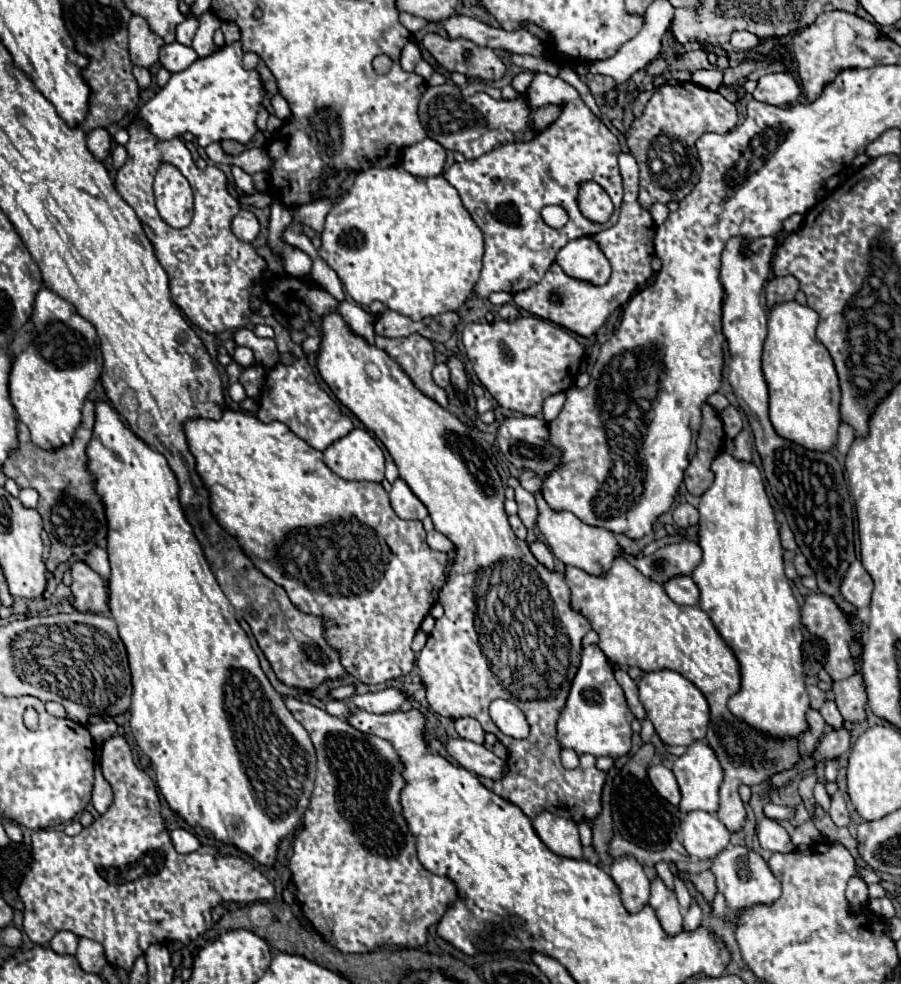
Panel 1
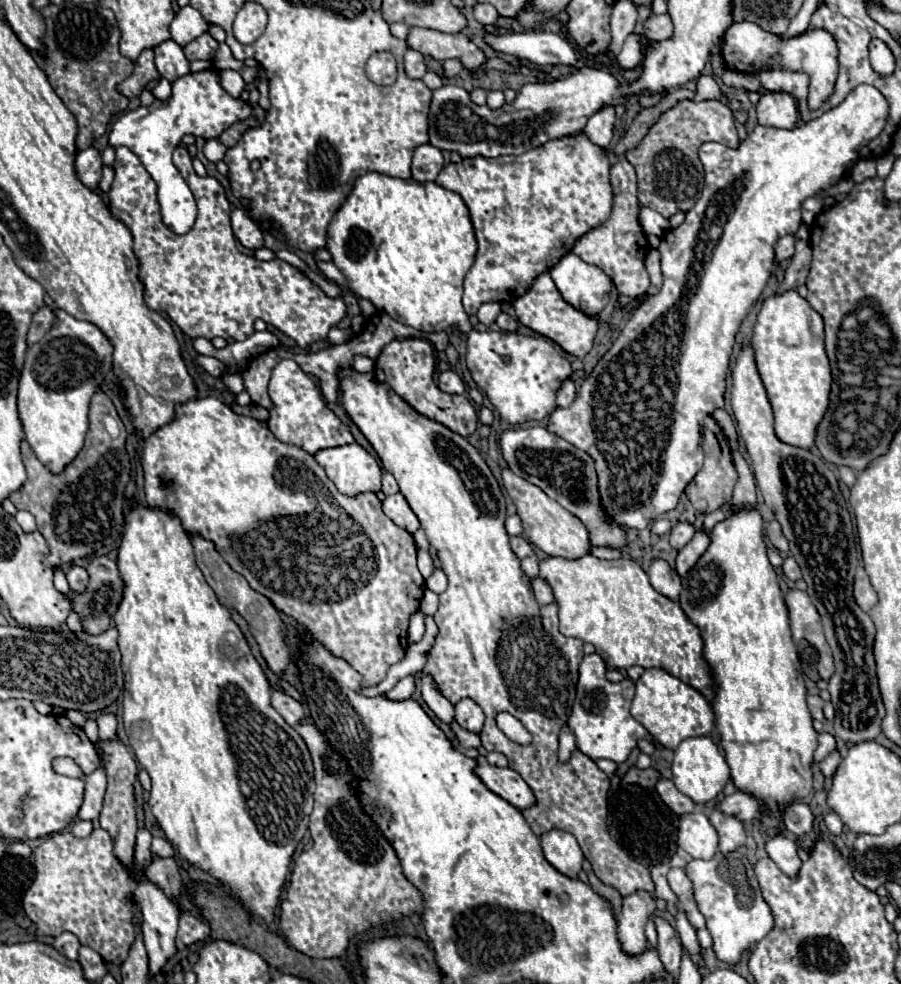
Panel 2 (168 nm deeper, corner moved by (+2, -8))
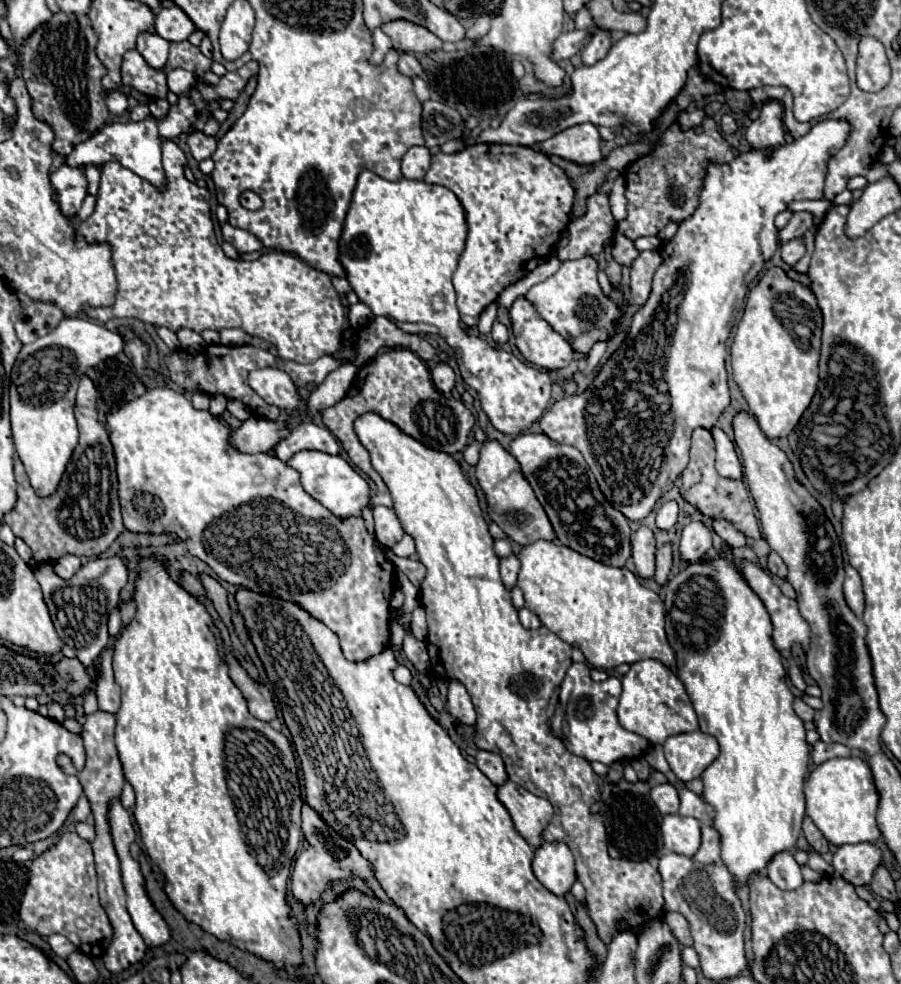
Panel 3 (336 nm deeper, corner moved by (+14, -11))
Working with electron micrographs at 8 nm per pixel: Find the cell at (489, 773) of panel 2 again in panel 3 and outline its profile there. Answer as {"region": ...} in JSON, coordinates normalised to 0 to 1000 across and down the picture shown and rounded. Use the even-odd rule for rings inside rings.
{"region":[[[568,794],[553,798],[553,812],[564,822],[575,847],[588,859],[597,861],[602,857],[599,847],[613,832],[613,818],[588,804],[579,804]]]}

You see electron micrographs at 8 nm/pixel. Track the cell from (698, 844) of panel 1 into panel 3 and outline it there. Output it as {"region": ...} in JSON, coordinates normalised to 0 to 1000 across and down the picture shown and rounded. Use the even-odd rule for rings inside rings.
{"region":[[[739,828],[735,834],[735,853],[741,865],[768,871],[777,861],[777,836],[768,830]]]}

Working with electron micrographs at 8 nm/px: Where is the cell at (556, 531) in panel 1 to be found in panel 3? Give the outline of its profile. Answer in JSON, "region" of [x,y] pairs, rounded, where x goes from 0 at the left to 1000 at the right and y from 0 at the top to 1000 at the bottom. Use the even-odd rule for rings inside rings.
{"region":[[[528,436],[528,446],[535,448],[533,466],[528,471],[528,485],[531,485],[535,499],[539,501],[544,527],[550,529],[555,534],[555,538],[579,556],[584,556],[597,548],[615,550],[617,542],[613,538],[613,532],[610,532],[604,515],[597,511],[590,495],[586,493],[582,483],[577,483],[577,479],[575,479],[577,475],[573,475],[573,466],[568,466],[568,462],[564,462],[564,458],[557,456],[555,450],[542,448],[535,440],[535,436]]]}

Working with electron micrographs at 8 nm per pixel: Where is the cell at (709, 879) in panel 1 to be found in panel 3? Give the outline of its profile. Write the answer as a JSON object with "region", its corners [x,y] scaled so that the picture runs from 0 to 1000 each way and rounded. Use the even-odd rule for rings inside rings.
{"region":[[[739,928],[737,934],[739,934],[739,938],[741,938],[744,944],[746,944],[746,948],[750,950],[750,954],[752,954],[757,960],[768,960],[768,950],[766,950],[764,936],[761,936],[755,928]]]}

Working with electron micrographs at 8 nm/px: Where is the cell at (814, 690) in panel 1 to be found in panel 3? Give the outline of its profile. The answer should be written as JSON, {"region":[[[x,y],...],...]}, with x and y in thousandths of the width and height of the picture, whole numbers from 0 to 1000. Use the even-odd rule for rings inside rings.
{"region":[[[883,710],[883,712],[881,712],[881,723],[883,723],[883,727],[886,727],[890,733],[901,733],[901,729],[903,729],[903,721],[897,718],[890,710]]]}

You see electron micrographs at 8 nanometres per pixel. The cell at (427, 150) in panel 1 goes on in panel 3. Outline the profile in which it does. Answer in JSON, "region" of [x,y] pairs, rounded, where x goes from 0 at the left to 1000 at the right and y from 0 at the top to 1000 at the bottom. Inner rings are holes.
{"region":[[[455,149],[446,160],[446,178],[451,182],[468,182],[477,170],[477,153],[473,149]]]}

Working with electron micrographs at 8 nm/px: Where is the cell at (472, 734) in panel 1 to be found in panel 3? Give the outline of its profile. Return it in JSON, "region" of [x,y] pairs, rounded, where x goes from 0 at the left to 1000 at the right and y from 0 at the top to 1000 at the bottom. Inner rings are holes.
{"region":[[[499,692],[497,696],[497,710],[495,710],[495,723],[513,737],[526,737],[528,723],[522,712],[522,706],[517,704],[515,696]]]}

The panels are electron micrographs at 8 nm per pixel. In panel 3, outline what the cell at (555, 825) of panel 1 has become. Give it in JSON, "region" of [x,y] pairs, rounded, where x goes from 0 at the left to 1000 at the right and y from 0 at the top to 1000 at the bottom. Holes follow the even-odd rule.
{"region":[[[602,857],[593,865],[590,885],[615,910],[628,910],[639,893],[637,871],[628,857]]]}

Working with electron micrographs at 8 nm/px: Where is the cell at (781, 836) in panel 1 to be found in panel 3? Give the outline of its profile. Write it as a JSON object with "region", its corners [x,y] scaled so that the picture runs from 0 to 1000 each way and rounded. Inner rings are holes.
{"region":[[[866,865],[866,867],[861,867],[861,869],[852,875],[852,879],[850,879],[850,889],[852,889],[852,893],[855,893],[861,901],[872,903],[872,905],[888,901],[890,895],[892,895],[892,893],[890,893],[890,887],[888,887],[888,879],[881,875],[879,867],[875,867],[875,865]]]}

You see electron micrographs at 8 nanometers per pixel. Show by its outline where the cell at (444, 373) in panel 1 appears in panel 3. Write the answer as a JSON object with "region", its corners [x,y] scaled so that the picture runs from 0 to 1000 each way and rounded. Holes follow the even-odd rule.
{"region":[[[484,371],[479,375],[479,387],[482,387],[482,393],[491,399],[499,399],[502,393],[504,393],[504,377],[497,373],[497,371]]]}

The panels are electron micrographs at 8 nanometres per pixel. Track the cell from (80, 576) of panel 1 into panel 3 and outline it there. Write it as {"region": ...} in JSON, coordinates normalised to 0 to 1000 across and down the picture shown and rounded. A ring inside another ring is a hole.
{"region":[[[73,564],[71,568],[64,568],[62,574],[60,574],[60,580],[69,586],[69,588],[78,588],[87,578],[89,578],[89,568],[87,566],[80,566],[80,564]]]}

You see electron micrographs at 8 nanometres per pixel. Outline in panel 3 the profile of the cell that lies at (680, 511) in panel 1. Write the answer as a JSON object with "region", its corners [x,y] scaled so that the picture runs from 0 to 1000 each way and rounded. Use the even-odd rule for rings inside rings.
{"region":[[[744,552],[733,554],[728,558],[728,586],[726,586],[726,590],[730,595],[737,595],[741,590],[746,572],[748,572],[748,558],[746,558],[746,554]]]}

